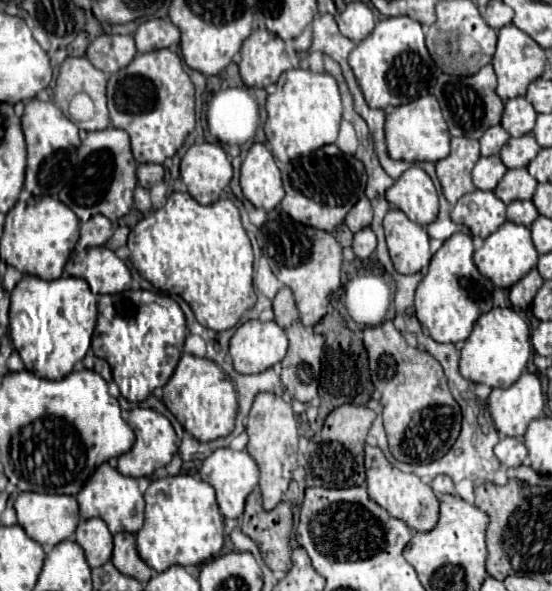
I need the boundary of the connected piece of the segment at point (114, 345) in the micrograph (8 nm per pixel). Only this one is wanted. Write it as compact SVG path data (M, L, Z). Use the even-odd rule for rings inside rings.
M125 290L113 296L101 296L99 318L91 338L91 350L95 352L95 356L105 358L109 362L113 380L119 386L121 396L127 398L129 402L143 402L155 388L163 388L171 374L175 372L177 362L183 354L185 336L187 336L185 314L171 296L149 290Z

